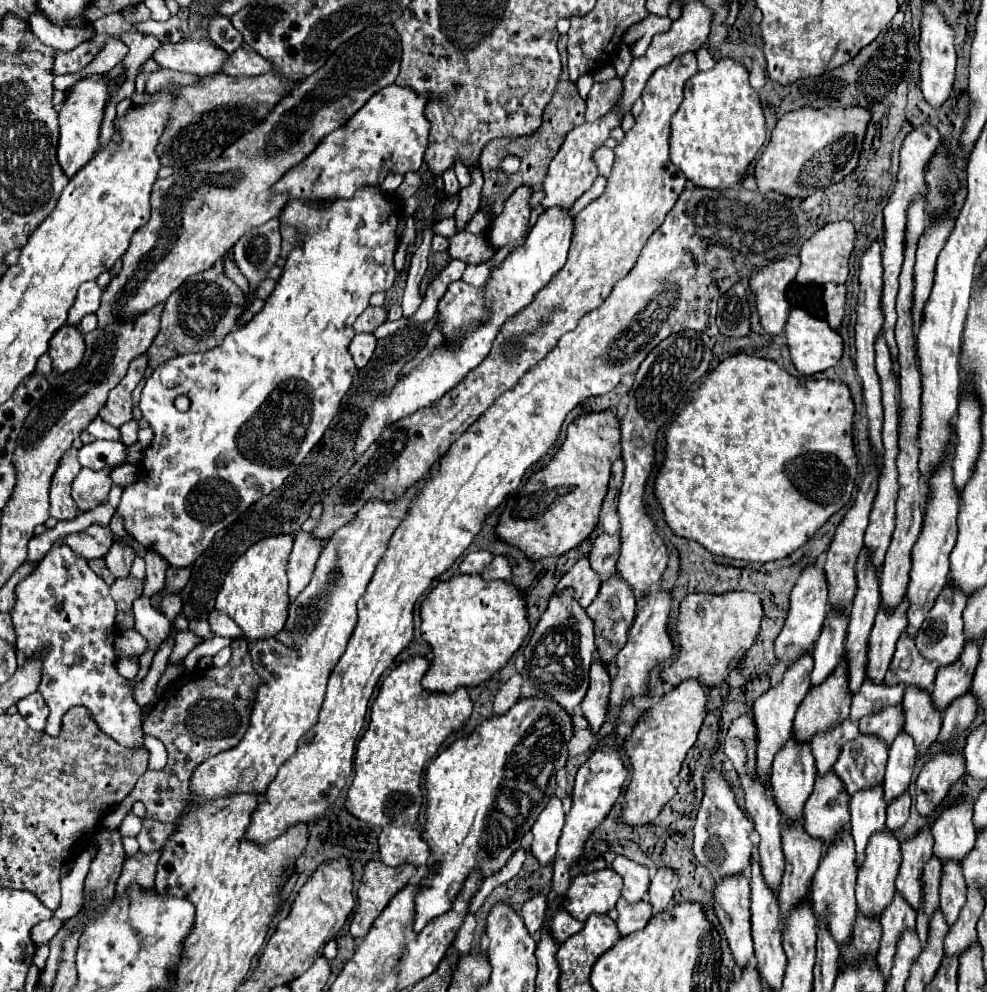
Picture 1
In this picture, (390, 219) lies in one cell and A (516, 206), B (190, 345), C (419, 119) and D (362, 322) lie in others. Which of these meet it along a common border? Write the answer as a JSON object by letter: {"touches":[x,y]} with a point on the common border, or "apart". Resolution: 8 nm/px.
{"A":"apart","B":{"touches":[199,351]},"C":{"touches":[334,198]},"D":{"touches":[355,321]}}

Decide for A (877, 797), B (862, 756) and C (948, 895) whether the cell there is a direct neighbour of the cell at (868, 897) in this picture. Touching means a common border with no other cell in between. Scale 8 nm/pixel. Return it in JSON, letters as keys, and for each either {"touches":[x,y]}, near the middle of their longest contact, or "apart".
{"A":{"touches":[866,844]},"B":"apart","C":"apart"}

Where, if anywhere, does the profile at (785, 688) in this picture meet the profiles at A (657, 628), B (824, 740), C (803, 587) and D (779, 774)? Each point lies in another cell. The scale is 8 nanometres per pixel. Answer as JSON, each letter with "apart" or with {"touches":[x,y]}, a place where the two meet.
{"A":"apart","B":"apart","C":{"touches":[800,656]},"D":{"touches":[773,759]}}

